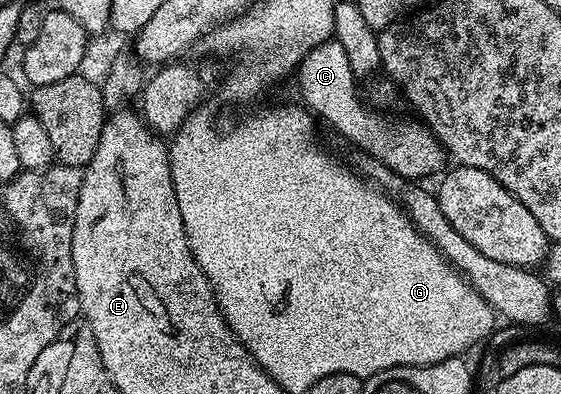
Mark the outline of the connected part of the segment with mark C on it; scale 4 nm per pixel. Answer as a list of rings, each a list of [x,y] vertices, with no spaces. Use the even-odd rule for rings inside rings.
[[[336,39],[320,43],[308,52],[297,65],[295,76],[301,103],[321,121],[326,120],[342,137],[354,144],[355,149],[378,158],[408,180],[426,180],[426,177],[445,169],[447,153],[431,129],[416,120],[390,118],[378,112],[379,109],[372,110],[362,104],[356,90],[358,78],[353,74],[346,50]]]

